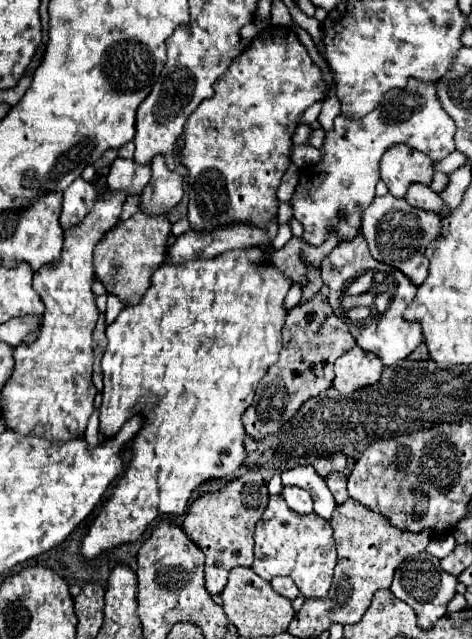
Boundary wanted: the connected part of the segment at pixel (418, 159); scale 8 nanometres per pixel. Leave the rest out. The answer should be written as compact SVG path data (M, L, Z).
M407 144L391 146L381 158L381 180L387 184L389 192L403 198L407 186L413 182L429 184L433 176L433 160Z

